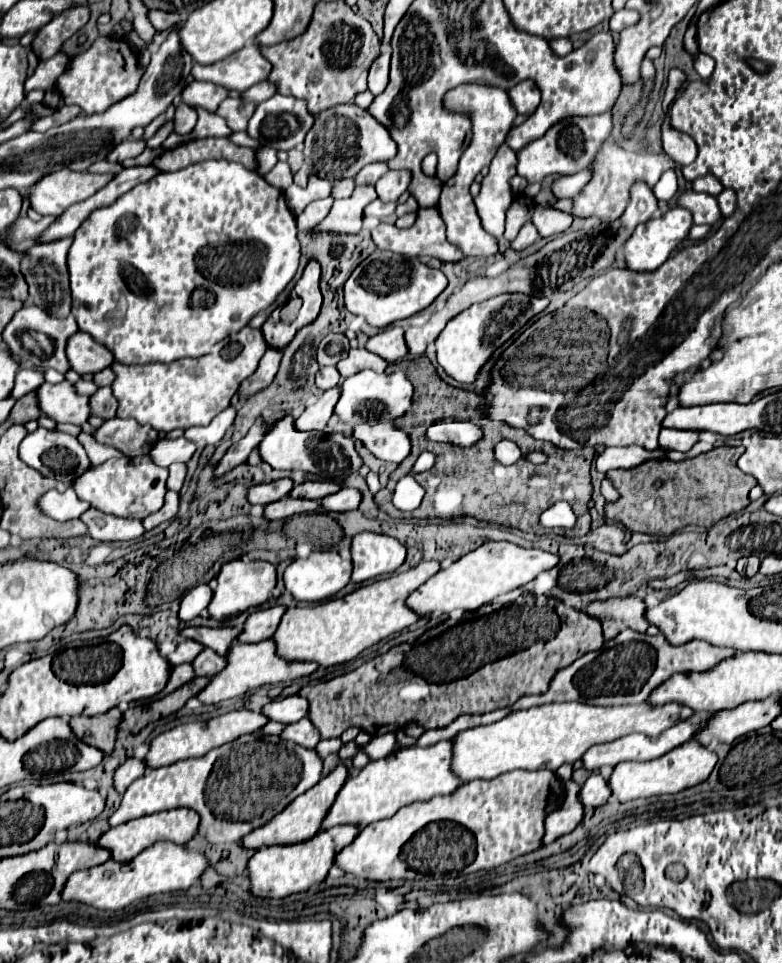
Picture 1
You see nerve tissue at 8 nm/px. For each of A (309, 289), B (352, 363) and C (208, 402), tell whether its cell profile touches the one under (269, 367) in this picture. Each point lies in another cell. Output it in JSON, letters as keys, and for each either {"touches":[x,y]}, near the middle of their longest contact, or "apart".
{"A":{"touches":[275,349]},"B":"apart","C":{"touches":[254,371]}}

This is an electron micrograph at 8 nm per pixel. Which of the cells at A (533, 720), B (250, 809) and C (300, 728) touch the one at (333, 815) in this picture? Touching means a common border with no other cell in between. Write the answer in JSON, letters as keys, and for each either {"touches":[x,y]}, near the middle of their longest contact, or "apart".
{"A":{"touches":[449,763]},"B":"apart","C":"apart"}

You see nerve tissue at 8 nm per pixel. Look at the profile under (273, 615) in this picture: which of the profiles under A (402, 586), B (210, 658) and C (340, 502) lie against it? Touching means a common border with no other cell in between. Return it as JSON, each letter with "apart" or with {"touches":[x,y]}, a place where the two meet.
{"A":{"touches":[279,622]},"B":"apart","C":"apart"}

